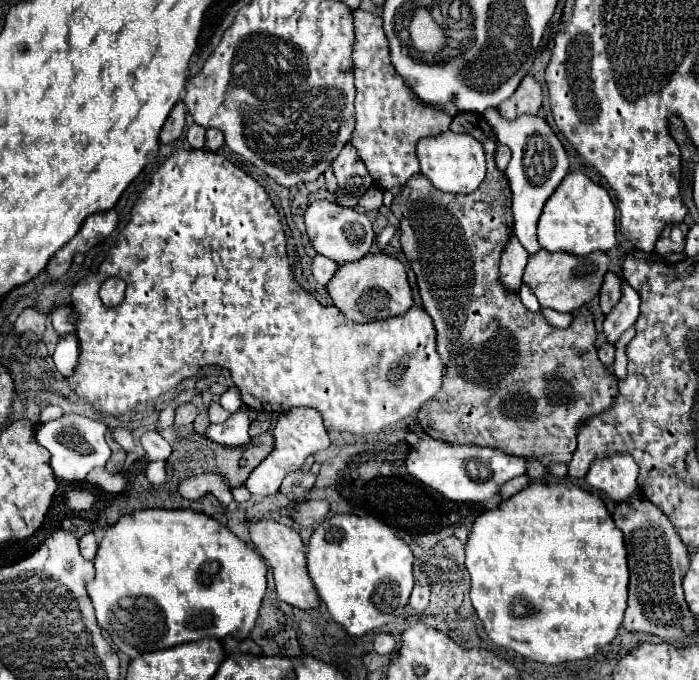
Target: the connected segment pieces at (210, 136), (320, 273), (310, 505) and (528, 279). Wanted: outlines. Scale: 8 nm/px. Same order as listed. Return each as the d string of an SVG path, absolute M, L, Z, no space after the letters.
M208 128L206 130L206 150L216 152L222 144L224 144L224 134L216 128Z
M316 256L312 262L312 274L318 284L328 284L338 270L338 264L328 256Z
M310 500L292 508L292 518L300 526L314 526L318 520L324 520L328 512L330 512L328 500Z
M540 248L536 254L528 258L522 282L532 288L542 308L554 308L558 312L572 312L580 308L582 304L590 302L600 292L602 278L608 270L608 264L610 264L610 258L608 254L602 254L602 252L576 258L566 252L548 252Z

